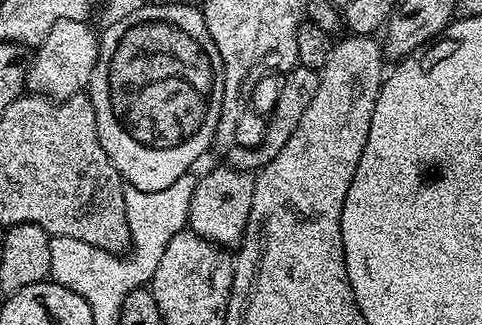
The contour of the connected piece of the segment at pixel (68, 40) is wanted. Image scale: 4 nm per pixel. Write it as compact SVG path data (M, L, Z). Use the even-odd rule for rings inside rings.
M85 20L61 21L48 31L48 35L37 46L34 62L29 62L26 71L26 86L31 94L66 101L75 93L85 90L98 58L98 37L86 26Z

